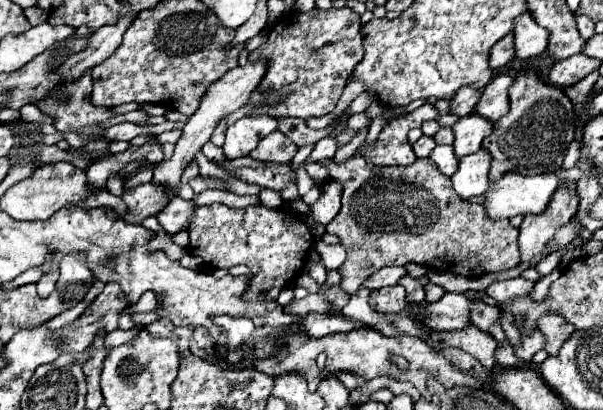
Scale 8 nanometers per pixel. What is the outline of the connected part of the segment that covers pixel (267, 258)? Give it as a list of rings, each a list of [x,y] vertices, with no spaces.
[[[209,204],[197,206],[193,222],[189,226],[189,252],[193,256],[203,258],[207,264],[229,270],[231,266],[245,264],[253,272],[253,290],[251,300],[257,300],[261,292],[267,294],[269,300],[277,300],[279,292],[293,280],[307,262],[307,252],[313,248],[313,234],[309,228],[291,212],[265,208],[265,206],[249,206],[245,210],[235,210],[225,204]]]

